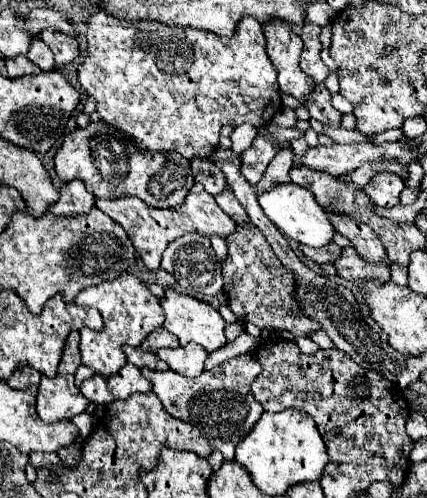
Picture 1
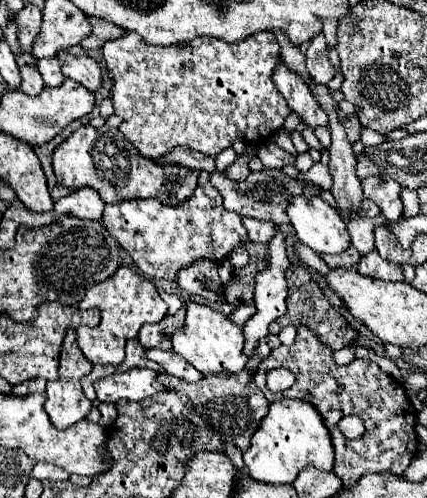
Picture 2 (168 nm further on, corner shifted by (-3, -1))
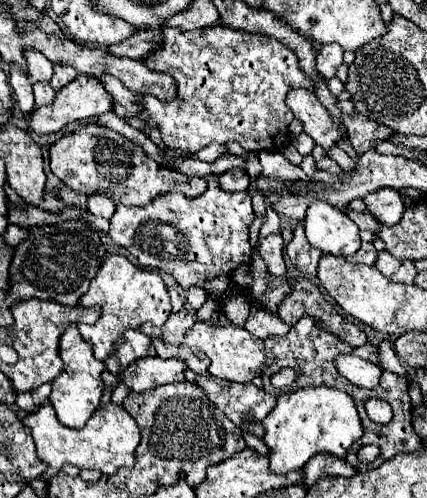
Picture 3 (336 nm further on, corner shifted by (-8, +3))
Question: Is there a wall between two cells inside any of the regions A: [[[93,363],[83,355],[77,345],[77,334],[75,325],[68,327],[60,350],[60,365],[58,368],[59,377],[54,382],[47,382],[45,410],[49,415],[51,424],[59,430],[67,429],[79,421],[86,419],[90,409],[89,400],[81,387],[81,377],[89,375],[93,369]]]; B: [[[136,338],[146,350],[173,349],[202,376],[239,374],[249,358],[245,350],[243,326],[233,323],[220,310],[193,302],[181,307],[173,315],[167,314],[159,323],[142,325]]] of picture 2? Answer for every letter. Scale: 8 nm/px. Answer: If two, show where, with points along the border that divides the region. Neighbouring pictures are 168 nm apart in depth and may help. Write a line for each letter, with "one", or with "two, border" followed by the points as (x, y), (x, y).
A: one
B: two, border (185, 305), (183, 327), (171, 335), (172, 348)

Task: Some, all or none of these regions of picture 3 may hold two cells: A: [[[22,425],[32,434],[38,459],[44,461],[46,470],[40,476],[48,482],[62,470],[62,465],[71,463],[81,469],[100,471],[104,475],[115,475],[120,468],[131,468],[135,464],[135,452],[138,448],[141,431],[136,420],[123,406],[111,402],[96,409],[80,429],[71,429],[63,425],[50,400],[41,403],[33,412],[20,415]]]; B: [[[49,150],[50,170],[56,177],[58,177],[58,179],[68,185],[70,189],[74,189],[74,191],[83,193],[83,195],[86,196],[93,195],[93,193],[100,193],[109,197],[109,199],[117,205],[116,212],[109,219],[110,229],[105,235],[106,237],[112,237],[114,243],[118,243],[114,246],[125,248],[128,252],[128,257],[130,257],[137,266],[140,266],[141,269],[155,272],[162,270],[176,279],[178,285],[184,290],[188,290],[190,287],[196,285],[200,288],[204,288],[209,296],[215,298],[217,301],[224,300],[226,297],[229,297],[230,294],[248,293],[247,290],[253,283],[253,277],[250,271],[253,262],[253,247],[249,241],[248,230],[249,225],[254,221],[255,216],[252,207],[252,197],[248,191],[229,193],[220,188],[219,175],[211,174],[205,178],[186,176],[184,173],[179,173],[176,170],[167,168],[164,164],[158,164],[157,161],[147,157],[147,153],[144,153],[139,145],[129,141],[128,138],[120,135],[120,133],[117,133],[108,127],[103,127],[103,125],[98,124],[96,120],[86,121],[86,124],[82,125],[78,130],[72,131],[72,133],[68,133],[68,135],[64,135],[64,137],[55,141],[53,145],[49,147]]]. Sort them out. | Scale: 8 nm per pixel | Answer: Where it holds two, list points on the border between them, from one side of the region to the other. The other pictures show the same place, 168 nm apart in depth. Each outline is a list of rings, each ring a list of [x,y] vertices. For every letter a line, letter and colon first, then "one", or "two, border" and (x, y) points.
A: one
B: two, border (205, 178), (204, 191), (193, 197), (169, 191), (156, 195), (141, 206), (117, 205)

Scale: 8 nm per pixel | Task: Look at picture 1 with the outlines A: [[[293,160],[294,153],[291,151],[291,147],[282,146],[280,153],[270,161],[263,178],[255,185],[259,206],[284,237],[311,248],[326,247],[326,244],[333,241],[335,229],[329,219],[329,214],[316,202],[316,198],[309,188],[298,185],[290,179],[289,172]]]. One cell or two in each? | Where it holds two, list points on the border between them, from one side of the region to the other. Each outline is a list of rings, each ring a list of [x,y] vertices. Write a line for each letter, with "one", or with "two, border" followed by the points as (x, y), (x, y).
A: two, border (292, 180), (275, 181), (270, 187), (257, 195)

